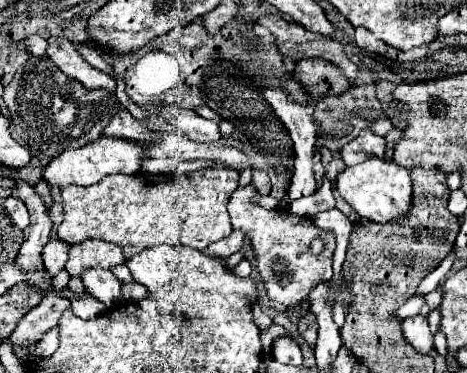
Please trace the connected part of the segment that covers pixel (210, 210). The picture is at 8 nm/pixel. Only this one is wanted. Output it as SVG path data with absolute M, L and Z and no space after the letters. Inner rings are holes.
M203 168L177 176L153 176L139 174L111 174L91 186L67 186L61 190L65 220L57 228L57 234L67 244L79 244L89 238L99 238L121 246L123 256L131 258L135 252L153 244L185 244L197 250L207 250L213 242L225 238L231 232L227 214L227 202L237 188L239 172L231 168Z

